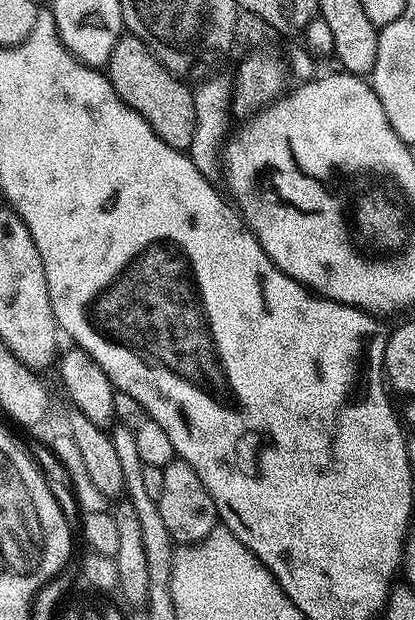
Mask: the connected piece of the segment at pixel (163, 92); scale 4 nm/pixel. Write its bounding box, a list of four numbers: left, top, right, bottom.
[106,33,195,152]

